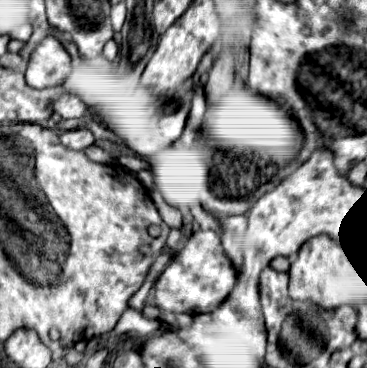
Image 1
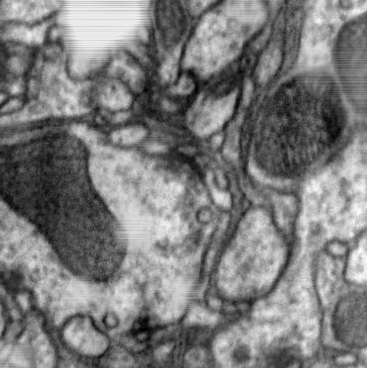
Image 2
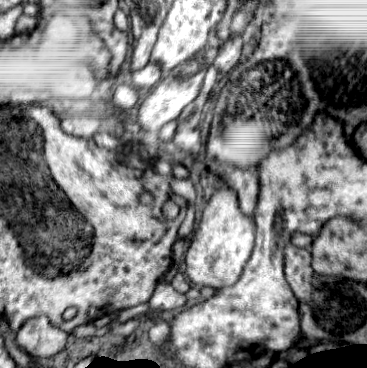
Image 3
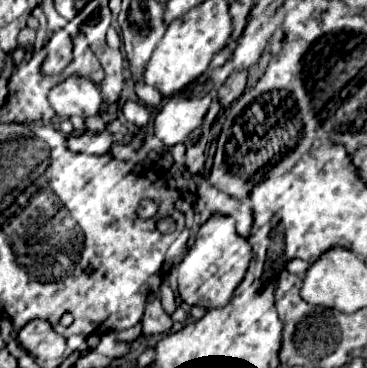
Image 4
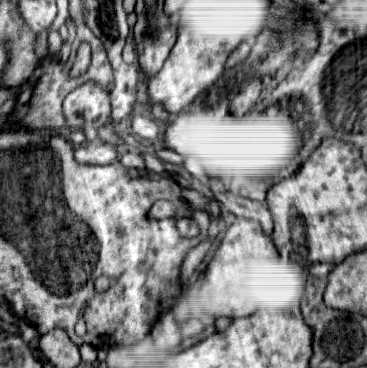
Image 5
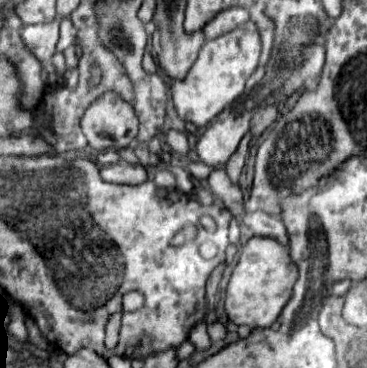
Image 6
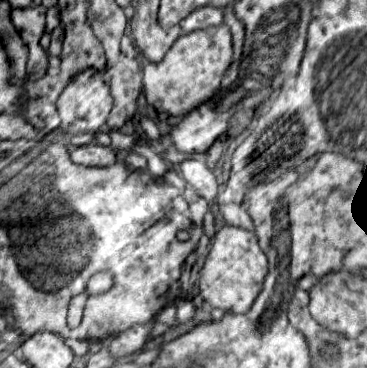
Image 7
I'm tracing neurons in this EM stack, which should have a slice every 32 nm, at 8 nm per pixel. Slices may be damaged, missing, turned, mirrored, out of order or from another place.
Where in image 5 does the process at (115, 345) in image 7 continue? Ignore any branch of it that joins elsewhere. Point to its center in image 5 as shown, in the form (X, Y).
(119, 360)

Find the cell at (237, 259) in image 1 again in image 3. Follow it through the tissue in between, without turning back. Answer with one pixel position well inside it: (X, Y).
(247, 185)

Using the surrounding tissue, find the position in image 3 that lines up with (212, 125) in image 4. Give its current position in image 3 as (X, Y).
(208, 95)

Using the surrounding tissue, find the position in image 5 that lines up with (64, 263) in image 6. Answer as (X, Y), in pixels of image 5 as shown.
(42, 256)

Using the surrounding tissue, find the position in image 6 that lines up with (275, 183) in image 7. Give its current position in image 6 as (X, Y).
(304, 187)

